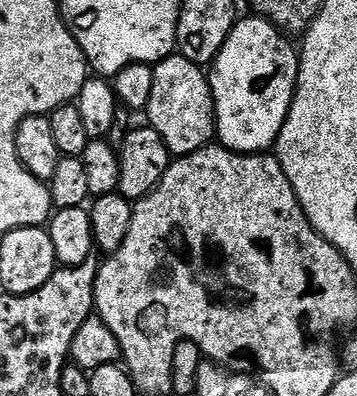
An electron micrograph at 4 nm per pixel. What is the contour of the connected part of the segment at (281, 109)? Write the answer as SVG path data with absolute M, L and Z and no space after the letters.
M263 17L241 18L233 23L232 31L210 64L206 78L212 94L214 112L214 135L219 146L227 151L238 151L241 155L255 155L269 150L276 142L276 135L282 129L288 106L292 104L292 92L296 86L298 55L284 44L276 24Z

